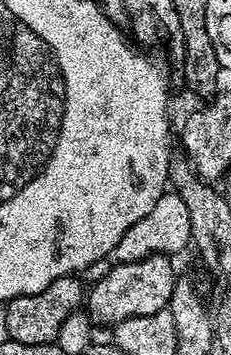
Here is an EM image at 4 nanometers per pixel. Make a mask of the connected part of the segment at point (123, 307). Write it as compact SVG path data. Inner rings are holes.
M159 254L150 255L146 259L135 260L132 263L118 263L116 262L111 272L108 273L104 279L99 279L95 283L95 288L90 288L89 294L85 299L85 307L89 312L92 320L96 324L108 323L114 325L133 316L152 315L158 311L164 310L167 302L173 297L173 289L175 288L175 281L169 281L169 287L159 281L157 271L159 271Z

